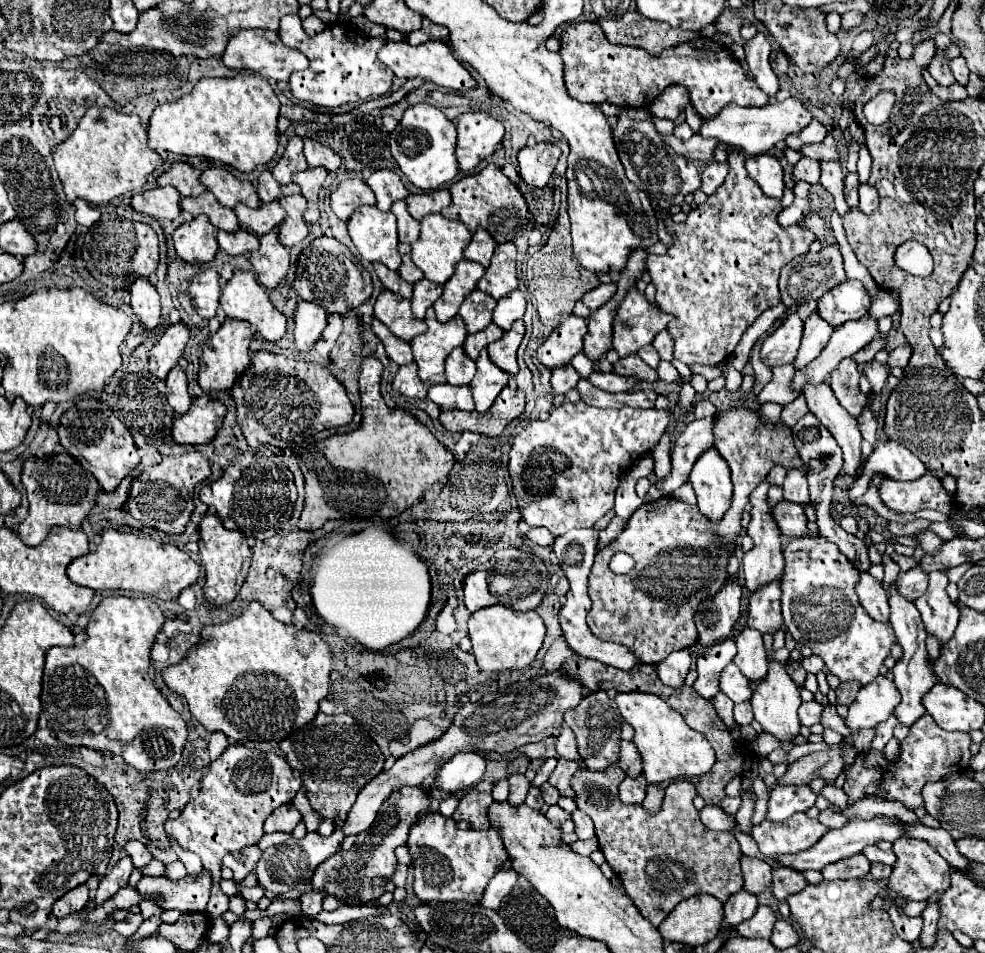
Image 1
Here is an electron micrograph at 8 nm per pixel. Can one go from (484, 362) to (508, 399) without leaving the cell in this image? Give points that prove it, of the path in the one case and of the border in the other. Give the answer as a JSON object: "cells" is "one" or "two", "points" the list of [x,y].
{"cells":"two","points":[[474,409],[480,413],[487,412],[495,403],[501,390],[508,386]]}

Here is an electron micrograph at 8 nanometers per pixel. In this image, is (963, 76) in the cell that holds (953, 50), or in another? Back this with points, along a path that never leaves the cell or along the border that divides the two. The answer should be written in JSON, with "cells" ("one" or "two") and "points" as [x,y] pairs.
{"cells":"two","points":[[956,81],[948,63],[949,60],[961,55]]}

